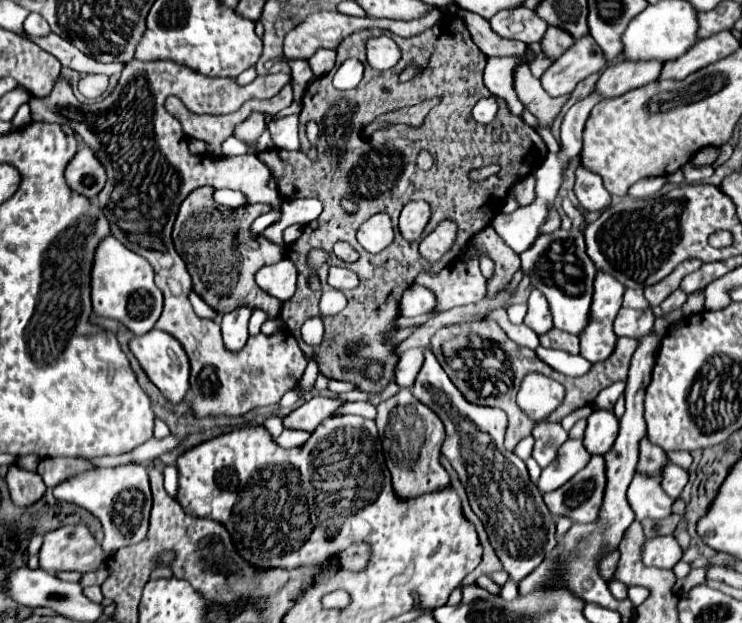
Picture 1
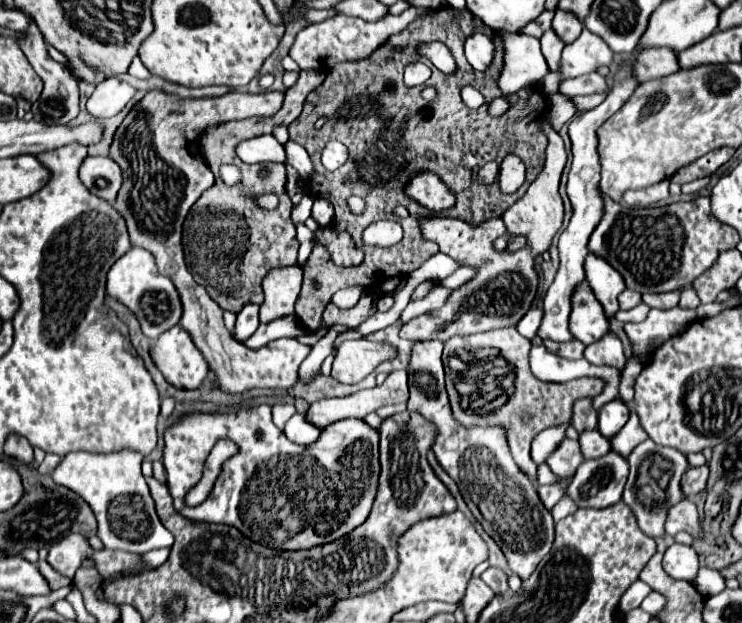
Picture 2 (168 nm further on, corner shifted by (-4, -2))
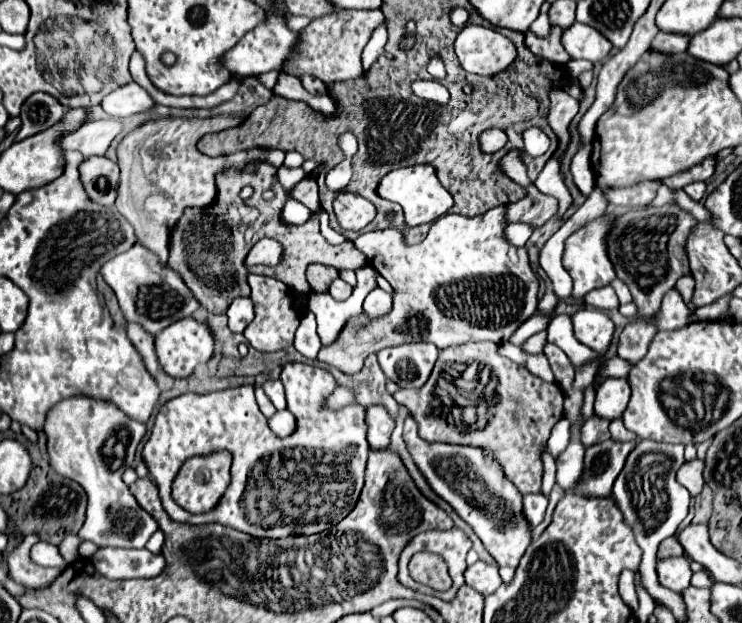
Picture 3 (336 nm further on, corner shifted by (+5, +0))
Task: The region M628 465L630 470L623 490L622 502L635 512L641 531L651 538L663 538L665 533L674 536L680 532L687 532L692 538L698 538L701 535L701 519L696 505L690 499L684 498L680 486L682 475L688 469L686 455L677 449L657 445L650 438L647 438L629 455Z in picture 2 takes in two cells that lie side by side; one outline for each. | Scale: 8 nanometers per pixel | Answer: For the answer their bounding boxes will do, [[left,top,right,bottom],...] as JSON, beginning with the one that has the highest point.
[[622,438,688,538],[664,498,701,538]]

